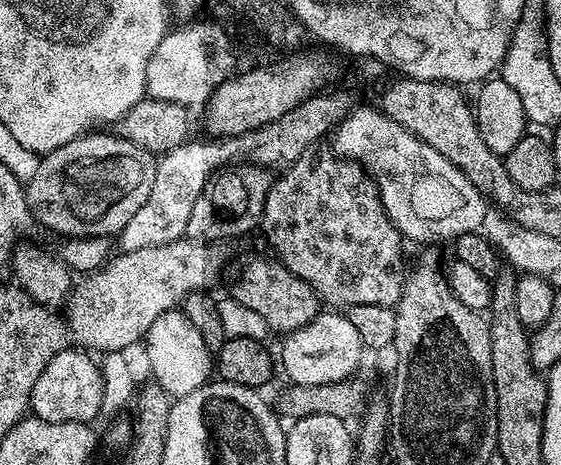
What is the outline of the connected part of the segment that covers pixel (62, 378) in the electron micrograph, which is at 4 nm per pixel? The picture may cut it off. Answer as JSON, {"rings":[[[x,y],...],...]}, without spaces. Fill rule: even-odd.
{"rings":[[[81,348],[61,350],[43,368],[35,388],[31,392],[29,408],[34,418],[48,422],[88,422],[100,415],[103,404],[104,380],[101,367],[88,358],[90,355]]]}

